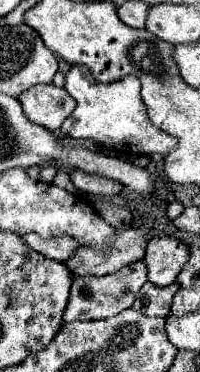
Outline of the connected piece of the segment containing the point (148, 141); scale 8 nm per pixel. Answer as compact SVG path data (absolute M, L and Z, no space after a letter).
M73 64L65 74L65 90L77 100L77 108L61 124L61 134L95 140L119 154L167 154L177 146L177 140L171 134L165 134L151 124L137 76L125 76L117 82L101 84L93 78L93 74L89 74L87 66Z

